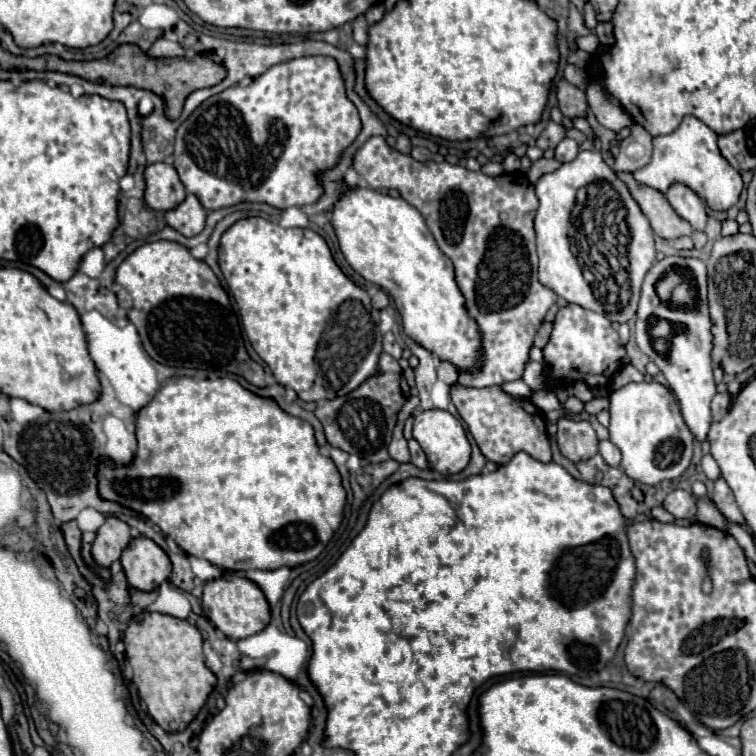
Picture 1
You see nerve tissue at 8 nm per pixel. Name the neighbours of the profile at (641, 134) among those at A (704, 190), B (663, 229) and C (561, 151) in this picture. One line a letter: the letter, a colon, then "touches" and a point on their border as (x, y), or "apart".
A: touches (650, 158)
B: touches (624, 171)
C: apart

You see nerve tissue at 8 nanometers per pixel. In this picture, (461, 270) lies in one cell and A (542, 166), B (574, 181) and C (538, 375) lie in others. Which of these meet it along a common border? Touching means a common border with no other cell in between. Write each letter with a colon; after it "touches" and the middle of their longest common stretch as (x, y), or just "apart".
A: touches (528, 178)
B: touches (535, 245)
C: touches (524, 368)

